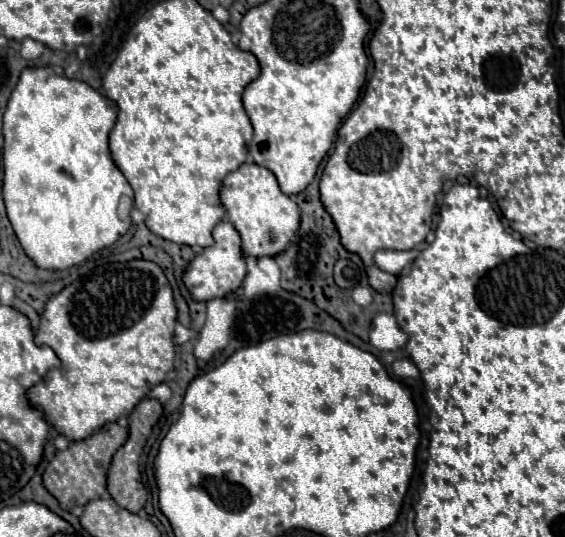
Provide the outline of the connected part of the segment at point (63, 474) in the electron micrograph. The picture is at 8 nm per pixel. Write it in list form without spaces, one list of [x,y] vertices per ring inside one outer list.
[[[112,422],[112,424],[106,424],[104,428],[100,428],[98,432],[94,432],[90,438],[76,440],[66,450],[56,452],[56,456],[48,464],[42,480],[44,480],[44,486],[48,488],[48,492],[54,498],[58,498],[58,502],[64,510],[78,512],[90,500],[102,498],[106,494],[106,474],[108,474],[112,456],[128,438],[128,430],[126,432],[124,430],[126,428],[120,428],[116,422]]]

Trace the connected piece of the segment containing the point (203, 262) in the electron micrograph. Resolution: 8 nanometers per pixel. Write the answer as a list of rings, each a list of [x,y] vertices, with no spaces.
[[[222,220],[214,232],[214,246],[204,248],[192,262],[190,268],[184,274],[184,284],[188,286],[190,294],[194,296],[194,300],[204,302],[204,300],[212,300],[212,298],[222,298],[226,294],[232,294],[240,288],[244,276],[246,276],[246,260],[242,254],[242,246],[240,246],[240,234],[236,234],[236,228],[232,226],[230,220]]]

